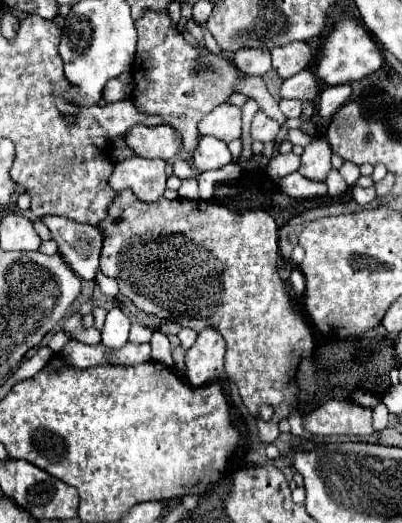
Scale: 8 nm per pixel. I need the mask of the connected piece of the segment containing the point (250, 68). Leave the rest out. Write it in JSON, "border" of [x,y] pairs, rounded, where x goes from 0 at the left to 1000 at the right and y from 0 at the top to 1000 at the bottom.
{"border":[[[600,92],[580,103],[580,122],[609,145],[659,145],[674,134],[674,103],[664,92]]]}

